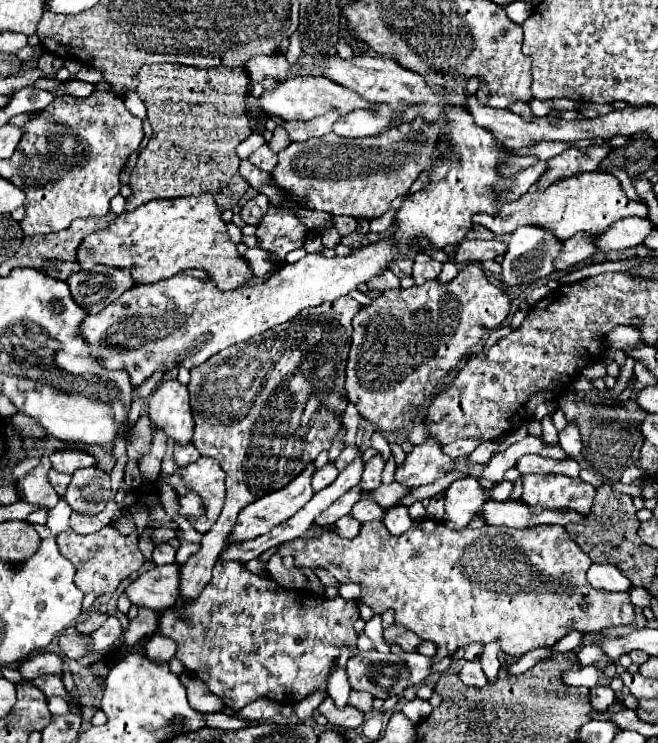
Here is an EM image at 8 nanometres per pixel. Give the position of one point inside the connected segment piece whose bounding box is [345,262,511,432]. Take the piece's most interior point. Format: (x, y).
(405, 343)

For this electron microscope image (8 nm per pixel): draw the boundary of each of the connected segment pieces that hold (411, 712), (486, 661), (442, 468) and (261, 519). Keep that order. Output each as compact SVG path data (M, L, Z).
M415 698L415 700L411 700L411 702L407 702L403 708L403 714L411 720L411 722L421 722L421 720L425 720L429 714L431 714L431 704L429 702L423 702L423 700L419 700L419 698Z
M489 642L489 644L485 644L479 662L481 662L483 672L487 674L489 682L495 682L495 680L497 680L497 670L499 670L499 666L501 666L501 662L499 662L499 642Z
M429 438L407 454L405 464L395 470L395 480L405 486L423 486L443 478L452 470L463 470L468 462L469 457L451 460L448 455L443 454L441 446L437 446Z
M313 462L309 466L305 466L305 470L293 478L293 482L289 482L289 486L281 488L281 490L275 490L273 494L267 494L263 498L259 498L257 502L251 502L249 506L245 506L245 510L241 510L239 518L237 518L237 524L233 526L233 532L231 532L231 542L243 542L243 540L251 540L251 538L257 538L261 534L267 534L273 526L285 522L287 518L291 518L297 510L301 510L301 506L305 506L305 502L309 502L309 498L313 496L313 490L311 490L311 478L313 478L313 472L317 468L313 466Z

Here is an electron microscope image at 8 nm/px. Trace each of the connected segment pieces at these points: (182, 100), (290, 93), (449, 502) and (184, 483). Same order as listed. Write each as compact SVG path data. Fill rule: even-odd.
M145 64L139 70L139 86L137 94L141 96L149 122L153 126L153 136L149 144L141 150L139 160L129 176L129 186L133 188L133 194L125 202L125 212L157 198L179 198L189 194L203 194L211 192L219 204L221 210L231 210L239 204L243 194L249 190L249 182L239 174L239 158L235 154L235 146L245 140L253 130L247 120L247 102L245 102L245 90L249 88L249 76L243 68L229 68L229 66L213 66L213 68L189 68L183 64ZM225 78L225 88L217 88L211 92L207 102L191 102L189 100L189 88L215 88L213 80Z
M293 76L287 80L275 80L275 86L265 90L257 100L259 108L267 116L279 116L283 120L311 120L325 114L329 108L337 108L341 114L347 114L355 108L377 108L377 104L363 100L357 92L337 86L337 82L333 84L329 82L329 78L321 76Z
M475 478L455 480L445 492L443 522L449 528L459 530L471 522L475 512L481 510L481 506L485 506L485 502L487 502L485 492L479 490L479 482Z
M173 442L171 444L167 444L167 454L163 456L163 462L161 462L161 472L165 472L165 474L159 474L159 480L153 484L153 486L159 486L159 482L167 482L175 492L189 492L189 490L193 490L193 492L197 492L199 496L201 496L201 500L203 500L203 506L205 506L205 514L201 514L201 518L189 518L189 522L191 522L191 526L197 530L197 532L201 532L201 534L205 534L213 524L215 524L215 518L221 514L221 508L223 508L223 492L225 492L225 470L221 468L221 466L217 466L217 462L213 462L211 458L205 458L205 456L201 456L197 462L193 462L193 464L189 464L189 466L183 466L181 470L177 470L177 466L175 466L175 462L173 462Z

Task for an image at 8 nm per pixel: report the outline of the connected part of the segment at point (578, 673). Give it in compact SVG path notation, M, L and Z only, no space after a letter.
M591 664L591 666L583 666L579 670L571 670L571 672L565 672L563 678L569 686L585 686L585 688L595 688L599 686L599 680L601 680L603 672Z

